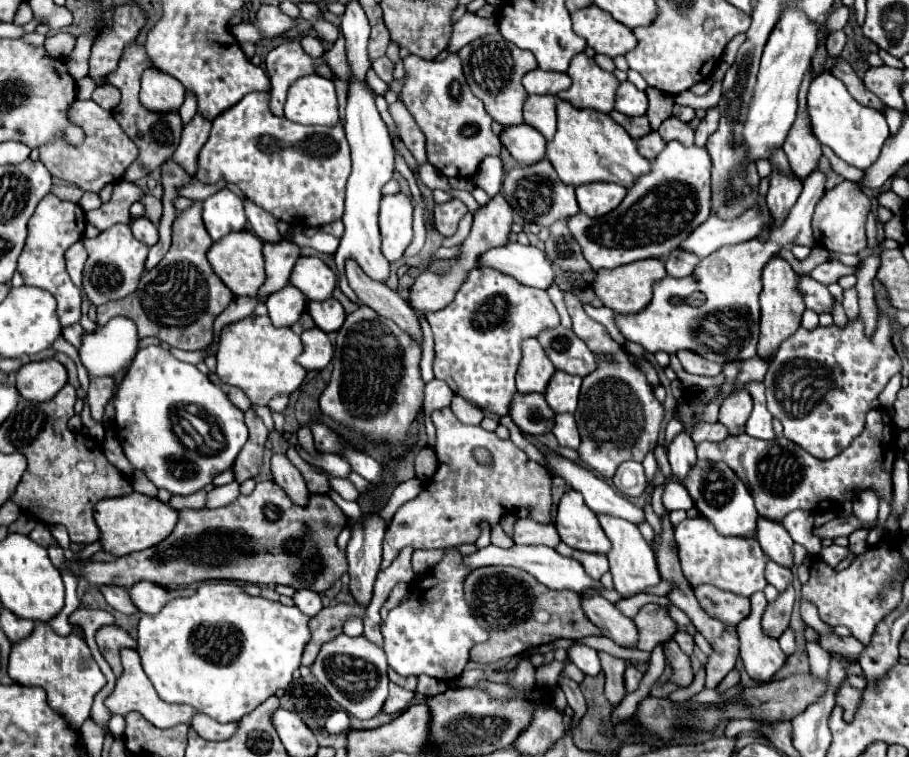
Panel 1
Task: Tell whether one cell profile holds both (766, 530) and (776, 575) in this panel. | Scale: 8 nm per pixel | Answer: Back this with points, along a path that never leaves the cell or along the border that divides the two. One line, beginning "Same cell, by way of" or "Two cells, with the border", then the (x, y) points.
Two cells, with the border (768, 560), (774, 561), (775, 563), (782, 565), (783, 567), (795, 569)

